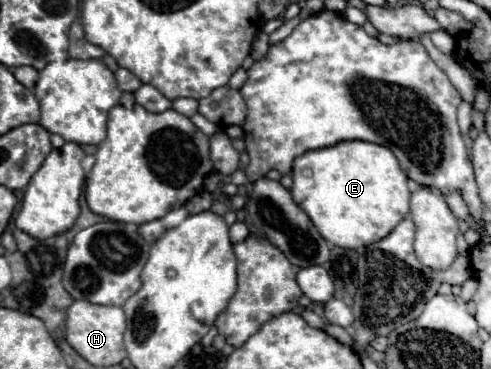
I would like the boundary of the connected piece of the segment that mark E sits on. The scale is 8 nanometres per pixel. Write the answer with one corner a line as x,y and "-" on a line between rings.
352,140
310,150
294,160
292,198
310,216
320,236
334,246
356,250
388,236
408,214
408,176
390,148

